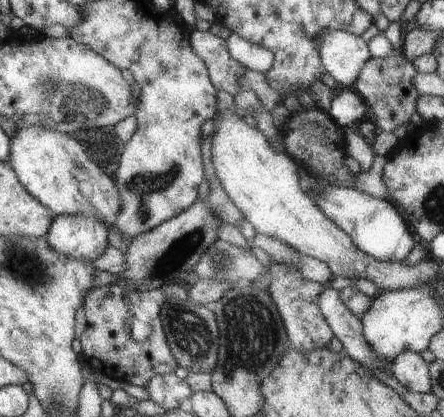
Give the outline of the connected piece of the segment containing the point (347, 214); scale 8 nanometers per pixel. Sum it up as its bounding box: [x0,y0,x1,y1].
[308,187,416,262]

